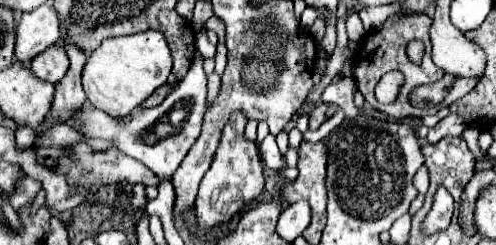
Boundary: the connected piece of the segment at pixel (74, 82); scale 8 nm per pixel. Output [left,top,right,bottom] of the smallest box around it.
[51,26,87,120]

